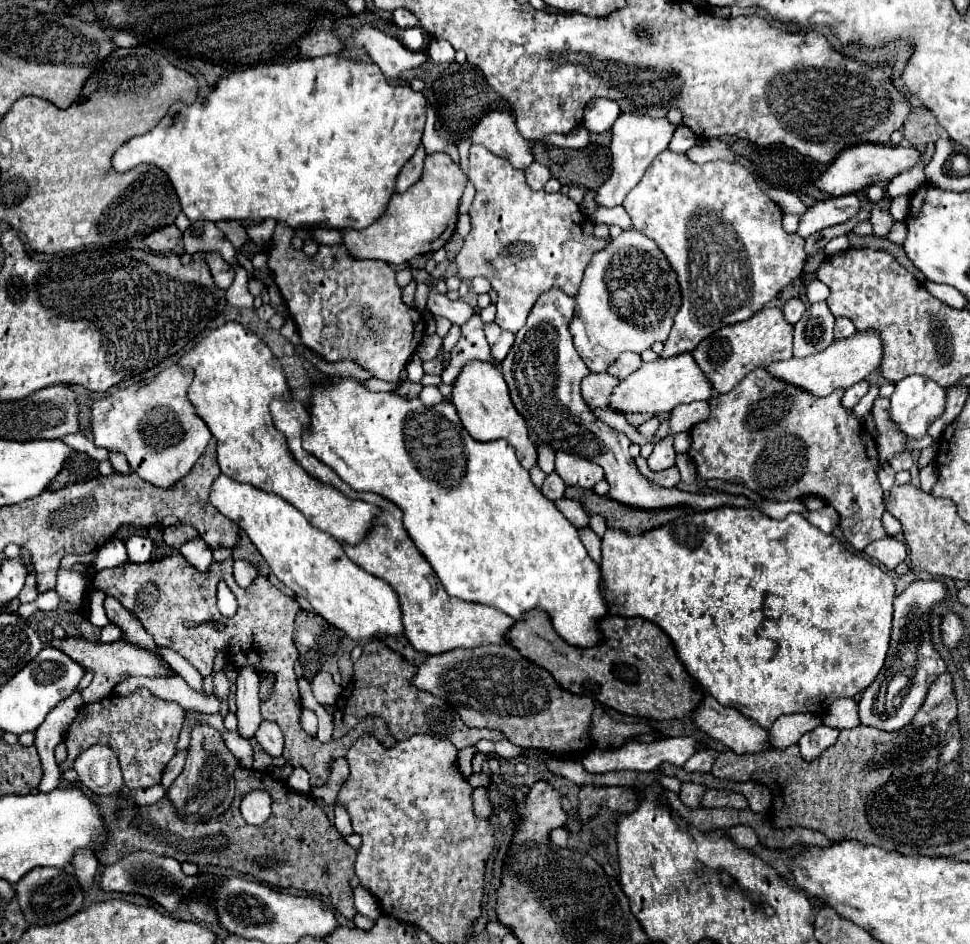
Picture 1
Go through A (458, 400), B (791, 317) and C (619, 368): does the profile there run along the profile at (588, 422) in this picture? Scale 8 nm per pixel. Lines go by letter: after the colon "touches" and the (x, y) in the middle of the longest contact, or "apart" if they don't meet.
A: touches (512, 401)
B: apart
C: apart

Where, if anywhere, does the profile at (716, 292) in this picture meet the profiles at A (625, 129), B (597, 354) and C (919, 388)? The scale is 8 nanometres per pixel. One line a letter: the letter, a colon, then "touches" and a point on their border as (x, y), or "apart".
A: touches (642, 175)
B: touches (673, 269)
C: apart

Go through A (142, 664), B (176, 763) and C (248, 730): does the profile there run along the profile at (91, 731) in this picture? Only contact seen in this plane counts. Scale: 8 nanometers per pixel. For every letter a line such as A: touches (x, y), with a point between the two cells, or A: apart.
A: touches (98, 700)
B: touches (165, 766)
C: apart

